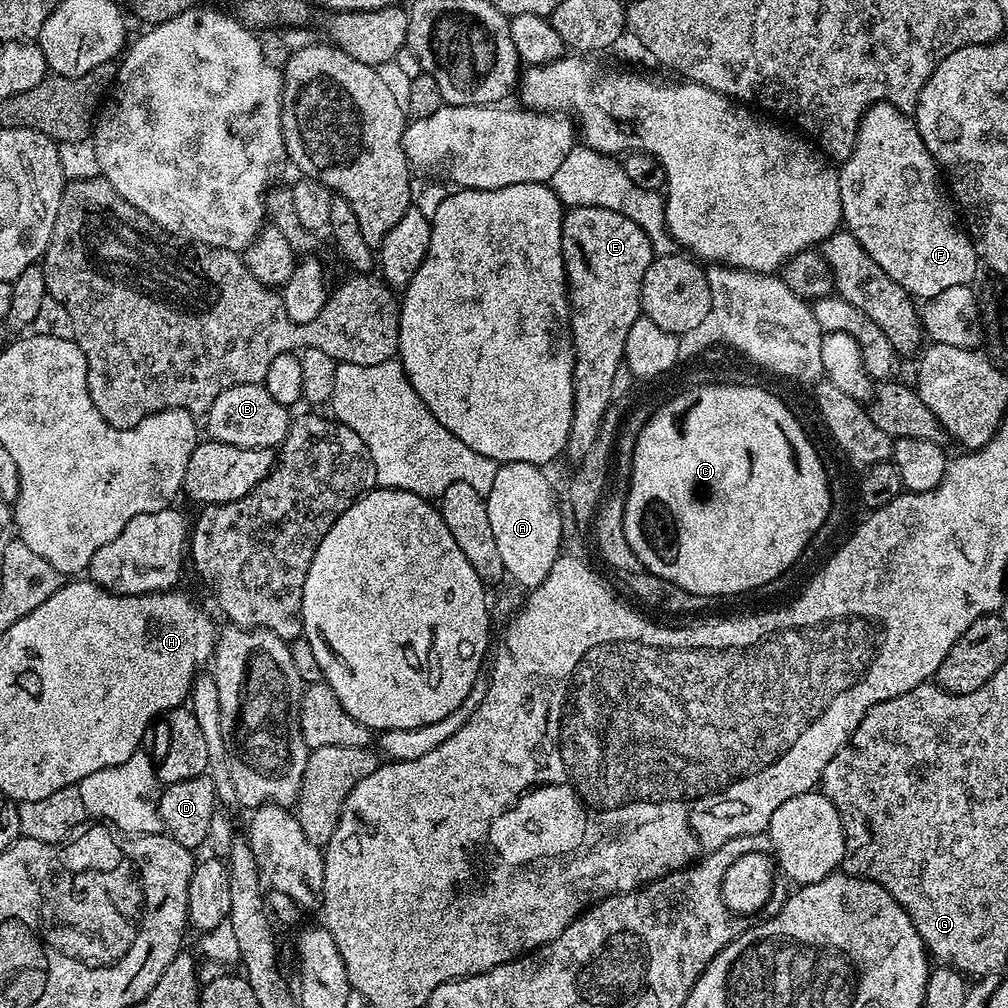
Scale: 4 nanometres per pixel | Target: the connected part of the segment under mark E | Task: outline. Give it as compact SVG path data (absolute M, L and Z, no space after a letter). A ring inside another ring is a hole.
M582 206L567 209L564 213L562 258L564 259L564 276L568 280L572 348L576 352L574 418L570 426L566 456L567 459L572 459L572 462L579 462L586 454L586 450L594 446L594 438L598 438L602 416L610 406L613 377L624 359L626 336L630 334L630 326L634 326L634 322L642 314L640 311L642 278L646 278L646 270L654 259L654 253L650 238L646 238L642 226L638 226L638 222L630 222L626 214L618 214L614 210L606 210L598 206Z

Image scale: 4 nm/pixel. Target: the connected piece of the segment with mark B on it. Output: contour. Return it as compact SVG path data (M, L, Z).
M243 384L224 390L205 413L207 435L226 445L242 446L243 449L276 448L284 443L292 421L289 409L274 402L269 391L261 384Z

